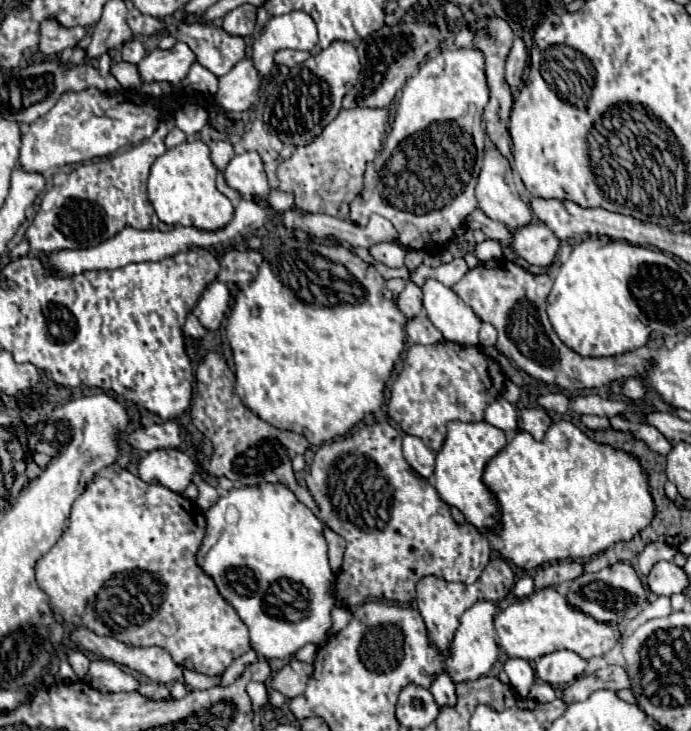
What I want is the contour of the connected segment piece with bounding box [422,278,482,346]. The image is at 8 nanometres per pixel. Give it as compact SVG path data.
M428 278L422 286L422 292L426 314L446 340L464 346L478 344L478 330L482 326L482 320L474 316L474 310L470 306L466 306L448 286L436 278Z

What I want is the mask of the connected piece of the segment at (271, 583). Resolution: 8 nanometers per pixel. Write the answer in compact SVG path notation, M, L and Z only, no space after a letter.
M260 484L256 488L232 488L204 512L206 540L198 552L198 564L216 582L224 600L238 612L250 630L250 644L258 656L288 658L304 644L320 646L332 628L334 572L328 564L328 544L322 536L322 522L296 500L282 484Z

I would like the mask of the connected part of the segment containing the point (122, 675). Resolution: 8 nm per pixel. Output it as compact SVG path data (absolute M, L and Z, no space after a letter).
M94 660L84 680L100 692L132 692L138 688L138 680L110 660Z

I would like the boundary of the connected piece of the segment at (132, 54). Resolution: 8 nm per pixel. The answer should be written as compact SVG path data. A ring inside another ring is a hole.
M130 40L130 42L126 42L124 48L122 48L122 58L124 58L124 62L138 64L144 56L146 56L144 46L142 46L138 40Z

